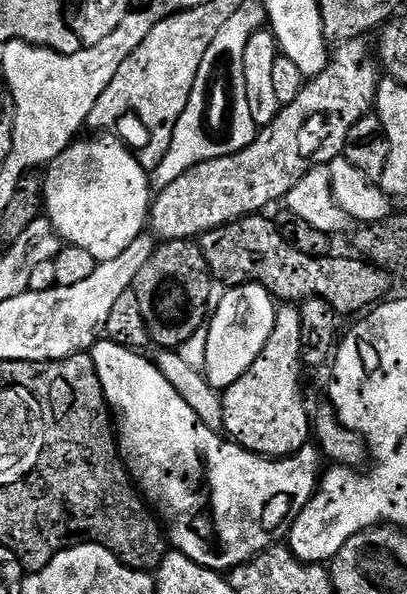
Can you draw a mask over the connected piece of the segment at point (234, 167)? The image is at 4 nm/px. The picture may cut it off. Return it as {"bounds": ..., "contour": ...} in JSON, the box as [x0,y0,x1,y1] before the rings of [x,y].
{"bounds":[150,39,382,241],"contour":[[[363,39],[345,40],[331,53],[323,72],[311,77],[294,102],[283,105],[270,123],[256,133],[254,142],[242,150],[217,160],[207,160],[191,168],[182,178],[174,178],[170,186],[159,189],[150,205],[150,228],[161,241],[191,240],[214,231],[245,216],[260,214],[267,204],[283,201],[288,192],[312,168],[329,165],[341,159],[350,130],[373,111],[376,88],[382,79],[377,57],[364,45]]]}

